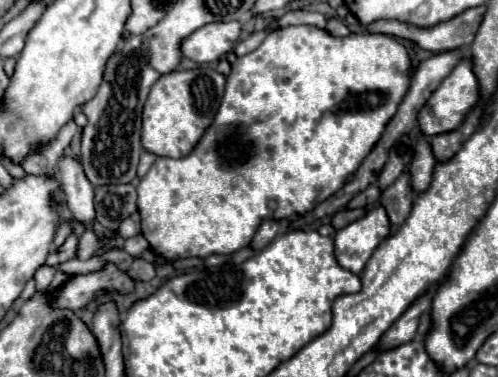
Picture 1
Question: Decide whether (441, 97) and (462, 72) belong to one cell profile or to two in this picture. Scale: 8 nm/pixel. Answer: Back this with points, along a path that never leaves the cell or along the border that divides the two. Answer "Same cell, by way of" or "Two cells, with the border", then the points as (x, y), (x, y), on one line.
Same cell, by way of (448, 95)

